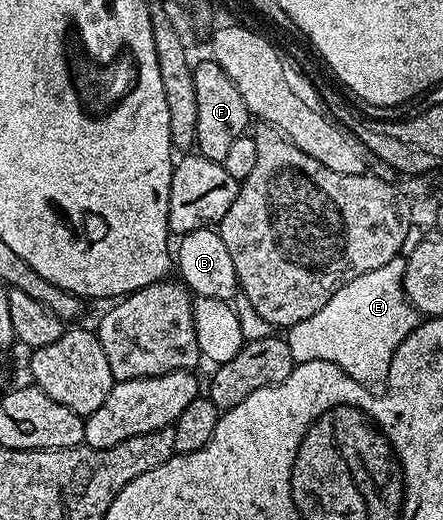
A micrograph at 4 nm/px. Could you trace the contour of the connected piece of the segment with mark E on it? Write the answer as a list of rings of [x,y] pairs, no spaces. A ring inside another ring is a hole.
[[[396,258],[385,262],[385,266],[377,266],[377,270],[363,272],[361,278],[341,286],[313,318],[305,318],[305,322],[286,329],[285,339],[296,364],[314,360],[333,362],[359,384],[382,385],[397,346],[421,322],[421,313],[409,303],[403,289],[406,265],[406,259]]]

